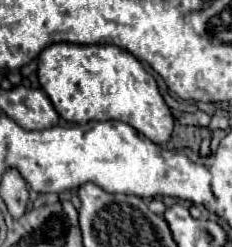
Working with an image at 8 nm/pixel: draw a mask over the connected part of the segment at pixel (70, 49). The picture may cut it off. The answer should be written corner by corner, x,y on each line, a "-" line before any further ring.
55,43
39,55
39,83
57,113
71,123
115,119
131,125
155,145
165,145
173,135
175,117
159,93
157,81
127,51
115,45

